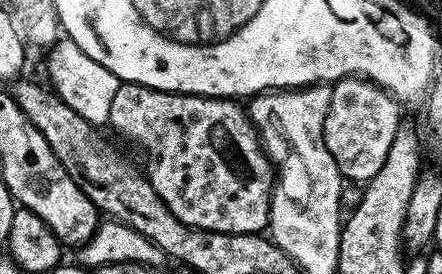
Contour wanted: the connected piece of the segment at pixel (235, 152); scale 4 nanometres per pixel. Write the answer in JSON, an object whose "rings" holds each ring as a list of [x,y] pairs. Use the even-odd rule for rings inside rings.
{"rings":[[[121,82],[111,101],[107,125],[125,134],[144,153],[148,183],[162,196],[162,204],[182,224],[210,232],[258,234],[268,225],[272,203],[274,167],[260,144],[260,136],[247,109],[230,98],[207,98],[197,94],[175,94],[142,84]]]}

